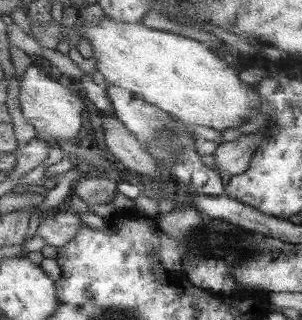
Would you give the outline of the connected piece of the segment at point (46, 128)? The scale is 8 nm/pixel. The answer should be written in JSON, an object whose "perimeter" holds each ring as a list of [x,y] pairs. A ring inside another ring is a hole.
{"perimeter":[[[33,63],[25,68],[20,91],[21,110],[27,122],[33,124],[39,135],[48,137],[51,142],[56,138],[73,140],[79,136],[83,128],[83,99],[70,86],[59,84],[46,66]]]}

